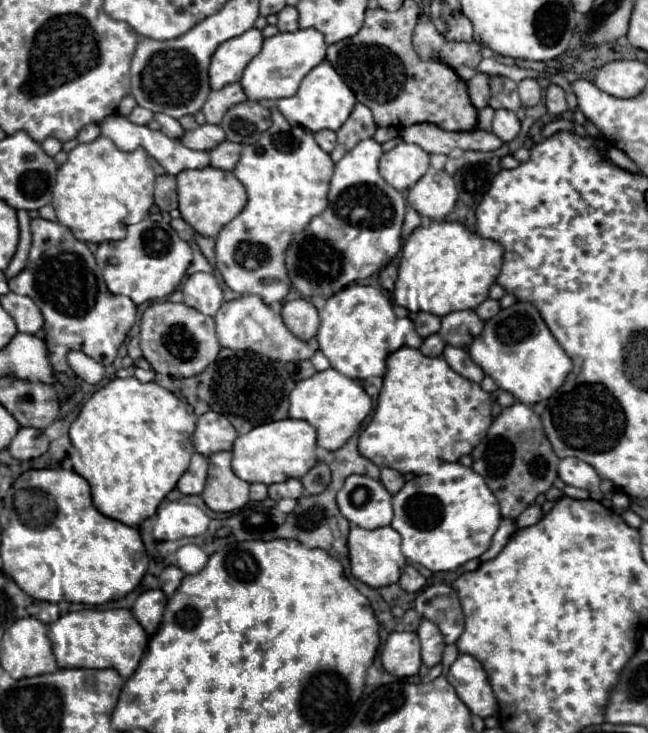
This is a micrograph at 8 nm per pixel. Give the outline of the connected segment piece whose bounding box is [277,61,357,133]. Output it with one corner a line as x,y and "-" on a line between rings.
323,61
307,73
307,77
299,85
299,91
293,97
277,101
277,109
283,113
283,117
291,125
301,125
301,127
309,129
311,133
317,133
323,129
337,131
347,121
355,103
357,103
357,99
355,99
353,91
343,83
343,79
329,65
329,61

